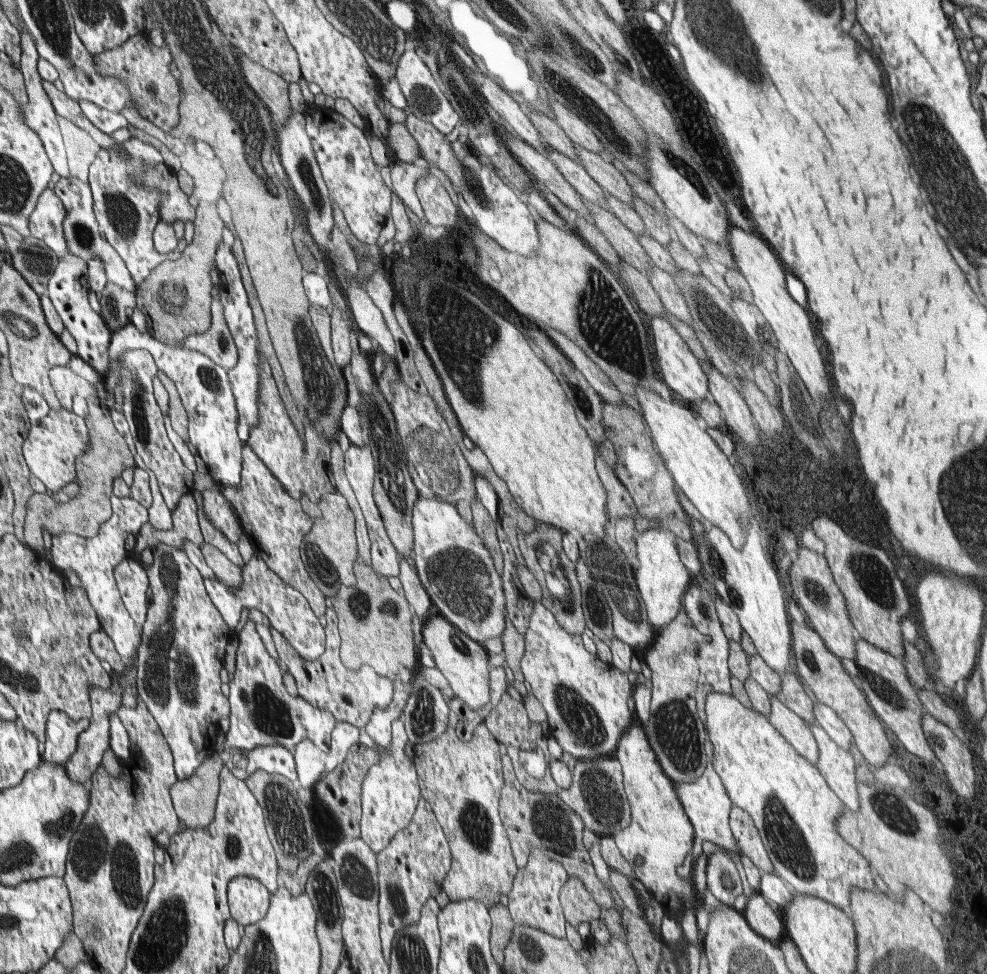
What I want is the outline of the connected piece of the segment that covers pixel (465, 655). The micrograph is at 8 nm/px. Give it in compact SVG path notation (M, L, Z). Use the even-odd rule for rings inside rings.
M436 611L425 622L420 629L421 640L432 652L436 668L446 677L452 692L460 700L466 700L466 704L470 704L470 708L474 708L474 710L480 708L480 706L485 706L490 700L490 692L488 692L490 670L488 670L486 650L480 646L480 643L474 642L474 639L448 620L445 620Z

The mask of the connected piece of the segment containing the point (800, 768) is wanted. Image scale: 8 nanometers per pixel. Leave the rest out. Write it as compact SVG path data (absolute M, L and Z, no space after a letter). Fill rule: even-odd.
M710 692L706 695L704 708L707 739L712 744L712 766L726 786L726 794L733 806L742 808L752 818L759 831L767 856L776 870L793 892L816 896L825 902L848 911L851 887L876 891L874 870L866 858L847 844L837 832L835 820L841 816L843 802L828 786L824 776L814 764L804 759L790 742L774 728L768 719L756 709L746 708L736 697L726 693Z

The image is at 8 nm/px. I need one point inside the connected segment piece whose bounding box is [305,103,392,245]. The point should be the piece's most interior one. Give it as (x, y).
(353, 180)

